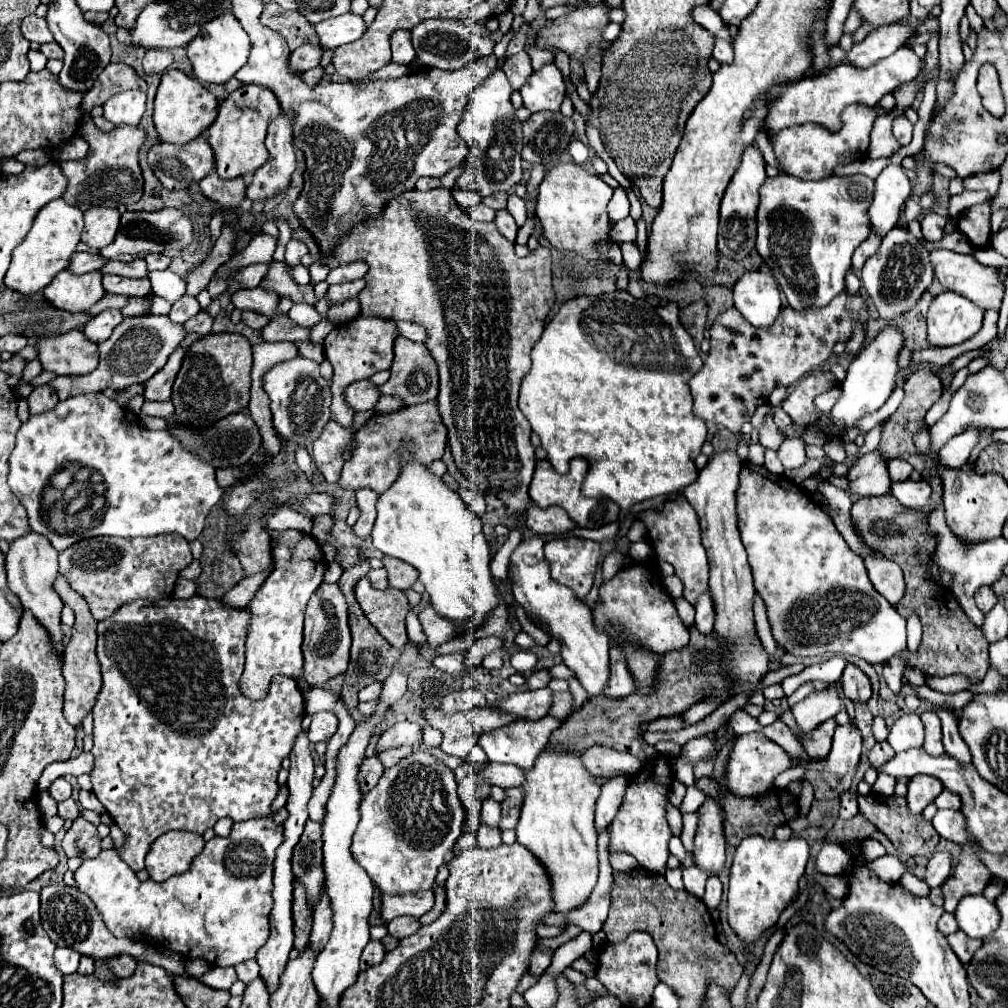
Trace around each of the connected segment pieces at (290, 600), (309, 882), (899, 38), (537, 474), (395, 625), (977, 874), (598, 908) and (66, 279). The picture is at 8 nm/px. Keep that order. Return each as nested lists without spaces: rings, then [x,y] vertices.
[[[270,531],[272,533],[272,555],[274,571],[258,589],[256,597],[248,603],[252,611],[250,633],[246,641],[246,669],[240,677],[242,695],[258,701],[266,697],[274,675],[300,677],[302,675],[302,619],[312,593],[320,587],[326,569],[320,545],[312,535],[300,531]]]
[[[308,821],[306,829],[294,847],[294,875],[306,885],[310,905],[318,903],[324,869],[322,869],[322,827],[316,821]]]
[[[902,23],[878,27],[872,33],[868,33],[864,41],[852,45],[852,49],[846,53],[844,63],[854,65],[858,69],[866,69],[876,61],[892,55],[896,49],[900,49],[912,33],[914,29]]]
[[[574,457],[572,459],[572,465],[570,465],[570,473],[568,475],[560,475],[554,471],[554,467],[550,465],[550,461],[538,461],[536,463],[536,471],[534,471],[534,479],[530,483],[530,499],[538,505],[538,507],[550,507],[550,505],[560,505],[566,509],[566,513],[570,515],[570,519],[574,519],[574,523],[578,527],[588,527],[588,529],[594,529],[594,527],[602,527],[610,521],[616,521],[618,517],[618,505],[610,499],[590,499],[590,497],[584,497],[580,493],[580,487],[582,487],[582,481],[584,481],[584,475],[588,471],[588,461],[582,459],[582,457]]]
[[[362,577],[354,587],[354,595],[364,615],[378,629],[378,633],[392,647],[402,649],[408,641],[404,621],[406,621],[410,603],[406,599],[406,593],[400,589],[392,589],[392,587],[384,591],[376,591],[372,589],[370,581]]]
[[[962,847],[960,863],[956,865],[952,877],[942,885],[944,891],[944,911],[954,913],[958,901],[964,895],[982,893],[988,885],[990,871],[978,861],[976,853],[970,847]]]
[[[608,827],[600,831],[598,835],[598,863],[600,863],[600,877],[592,891],[592,897],[580,907],[570,911],[566,917],[546,913],[542,917],[544,925],[561,926],[563,924],[580,925],[582,931],[598,933],[602,929],[602,923],[606,921],[608,909],[610,909],[610,887],[612,887],[612,867],[608,861],[608,853],[604,853],[604,845],[609,841]]]
[[[60,271],[54,281],[44,289],[46,299],[62,309],[62,311],[88,311],[92,305],[96,305],[104,297],[102,287],[102,275],[100,271],[74,275],[70,271]]]

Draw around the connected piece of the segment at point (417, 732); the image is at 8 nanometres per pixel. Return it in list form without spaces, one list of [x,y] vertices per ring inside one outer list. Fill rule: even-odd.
[[[400,721],[386,729],[378,741],[376,751],[388,749],[388,747],[398,747],[398,745],[420,745],[422,741],[422,725],[410,723],[410,721]]]

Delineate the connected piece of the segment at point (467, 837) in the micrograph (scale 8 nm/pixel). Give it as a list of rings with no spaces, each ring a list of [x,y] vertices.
[[[464,831],[464,833],[462,833],[462,837],[458,837],[458,841],[456,841],[456,845],[454,845],[454,853],[460,853],[460,851],[466,851],[466,849],[474,847],[474,841],[476,841],[474,833]]]

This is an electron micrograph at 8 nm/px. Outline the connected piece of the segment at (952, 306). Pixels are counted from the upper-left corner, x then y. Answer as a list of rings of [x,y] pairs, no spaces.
[[[942,291],[928,309],[928,343],[934,347],[950,347],[974,337],[982,327],[984,311],[966,297]]]

